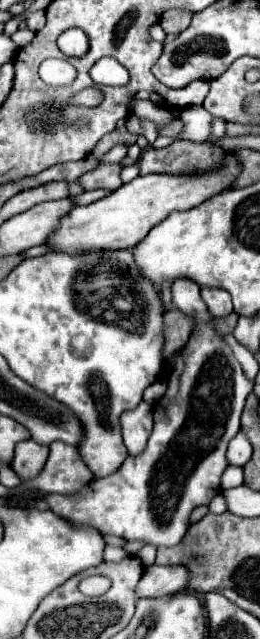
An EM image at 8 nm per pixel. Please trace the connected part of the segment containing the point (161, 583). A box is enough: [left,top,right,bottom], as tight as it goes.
[136,565,188,599]

